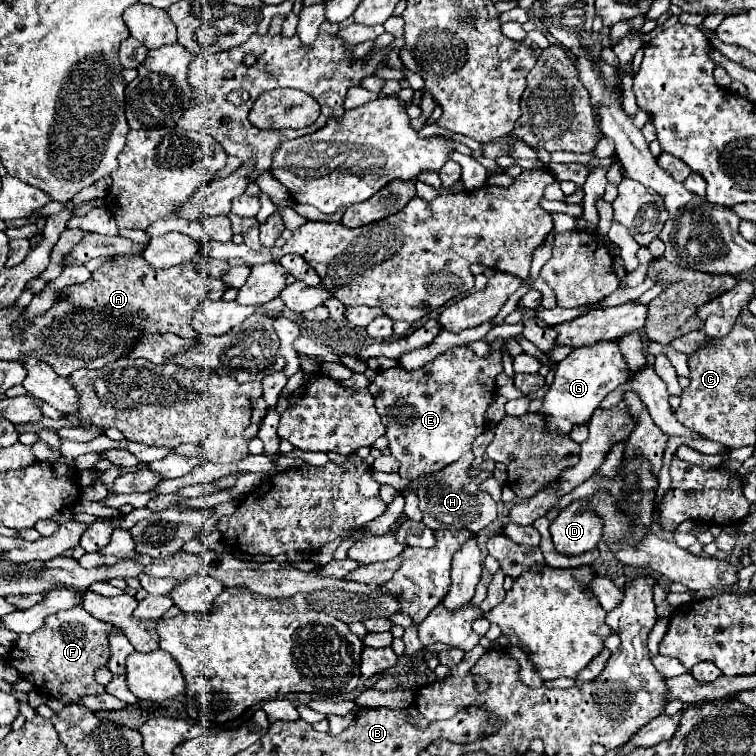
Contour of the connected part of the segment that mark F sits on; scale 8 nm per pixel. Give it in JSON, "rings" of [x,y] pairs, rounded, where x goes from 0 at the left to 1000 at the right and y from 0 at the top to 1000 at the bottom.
{"rings":[[[108,802],[79,807],[63,815],[58,831],[24,841],[24,849],[19,852],[21,857],[13,862],[13,876],[26,894],[56,913],[56,918],[77,923],[85,931],[95,931],[108,921],[138,915],[124,899],[124,886],[138,881],[148,868],[143,849],[148,836],[159,833],[143,823],[122,817]]]}

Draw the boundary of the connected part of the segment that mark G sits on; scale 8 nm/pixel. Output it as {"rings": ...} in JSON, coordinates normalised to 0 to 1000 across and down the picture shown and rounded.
{"rings":[[[794,450],[788,455],[762,460],[738,481],[733,505],[720,524],[720,537],[714,540],[714,545],[728,550],[728,569],[751,574],[759,561],[778,558],[794,532],[820,508],[825,508],[825,474],[820,471],[815,452]]]}

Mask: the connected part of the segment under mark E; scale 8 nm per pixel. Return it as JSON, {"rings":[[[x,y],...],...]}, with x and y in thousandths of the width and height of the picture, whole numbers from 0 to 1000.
{"rings":[[[664,447],[653,450],[648,458],[653,468],[648,474],[630,471],[619,458],[603,458],[563,484],[553,489],[537,489],[532,484],[513,487],[497,495],[495,505],[489,505],[487,516],[497,526],[497,542],[511,563],[511,577],[516,585],[519,603],[529,611],[529,630],[537,635],[548,635],[558,627],[577,624],[598,611],[603,611],[614,598],[624,595],[624,585],[640,571],[643,556],[640,545],[653,526],[653,500],[664,492],[664,471],[661,458],[667,455]]]}

